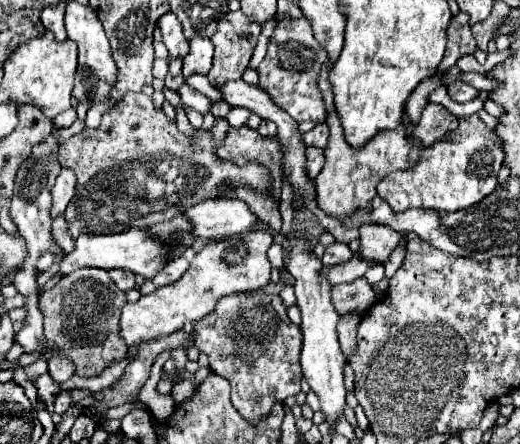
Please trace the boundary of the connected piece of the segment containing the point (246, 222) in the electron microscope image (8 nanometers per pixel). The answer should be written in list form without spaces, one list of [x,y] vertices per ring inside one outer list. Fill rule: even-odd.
[[[215,198],[199,202],[185,210],[191,222],[191,232],[205,240],[223,240],[235,234],[243,234],[257,224],[257,216],[249,210],[243,200],[237,198]]]

